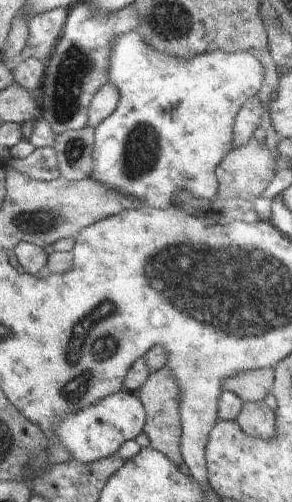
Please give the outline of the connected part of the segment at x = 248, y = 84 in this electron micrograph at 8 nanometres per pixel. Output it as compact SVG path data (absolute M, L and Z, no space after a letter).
M136 32L118 35L110 41L108 83L118 91L120 101L116 111L94 131L94 169L90 179L102 183L102 187L134 197L144 207L166 209L176 206L176 195L182 189L199 199L214 201L218 193L215 170L232 150L234 119L242 105L250 97L257 96L264 77L264 65L249 52L208 51L192 59L178 59L162 55Z

